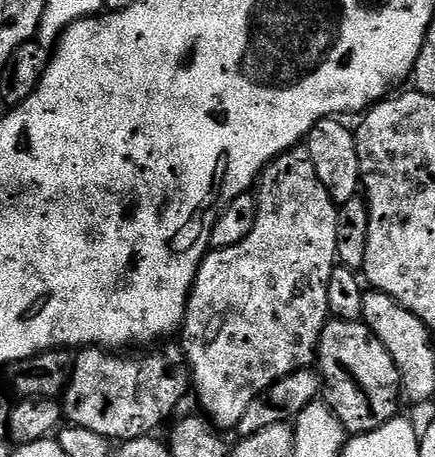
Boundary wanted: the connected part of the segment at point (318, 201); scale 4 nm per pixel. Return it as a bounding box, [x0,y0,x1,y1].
[180,148,340,415]

